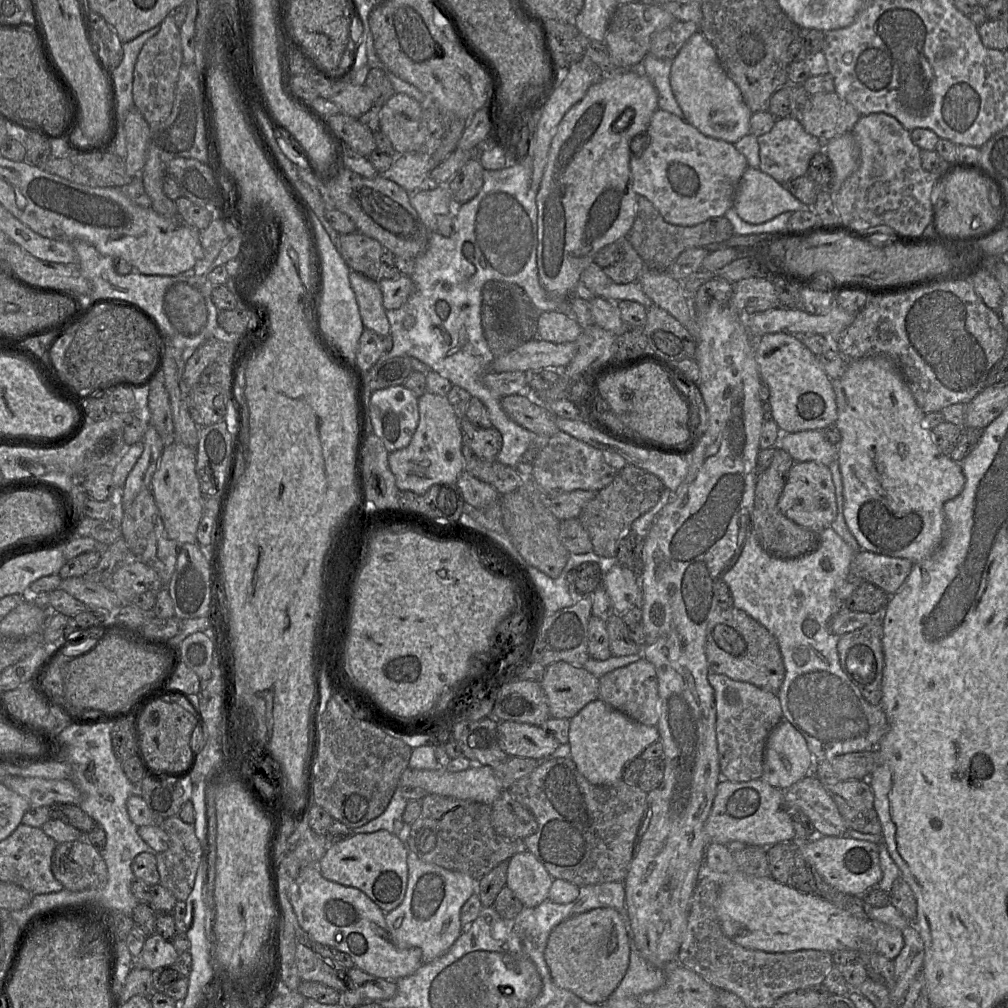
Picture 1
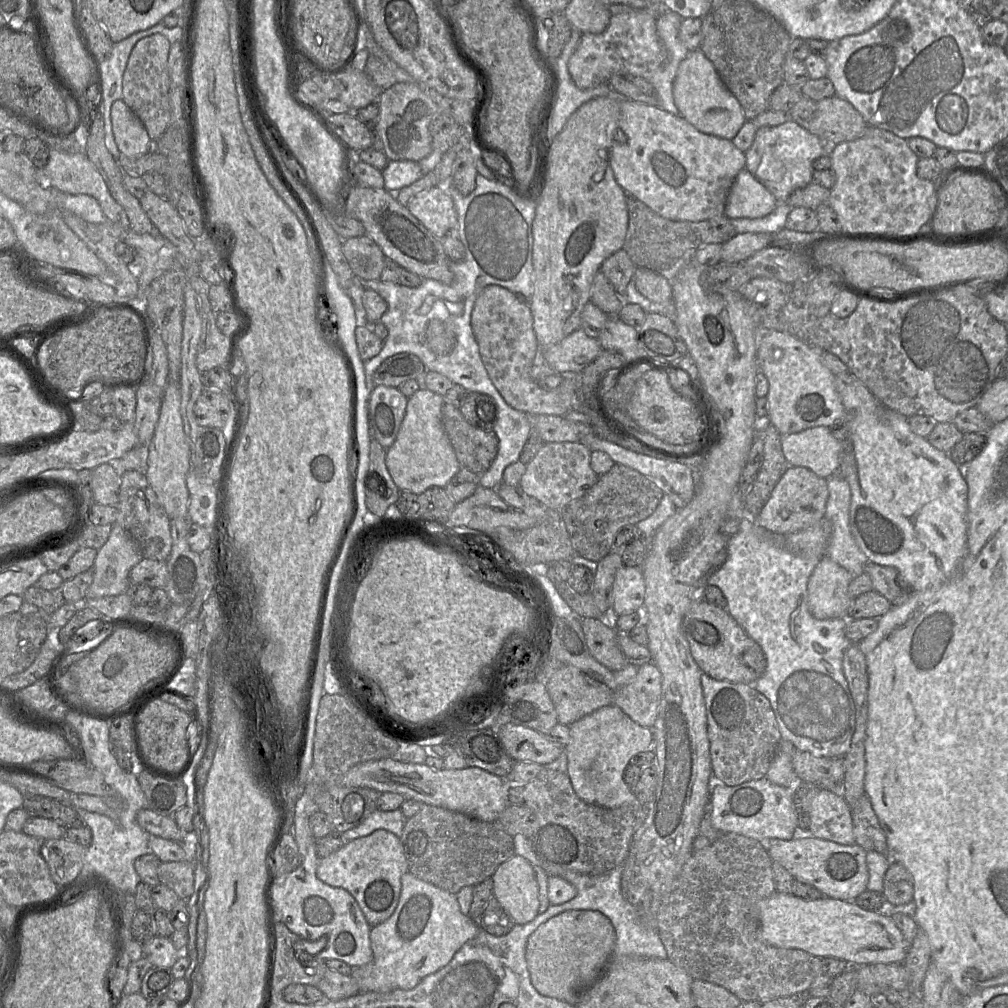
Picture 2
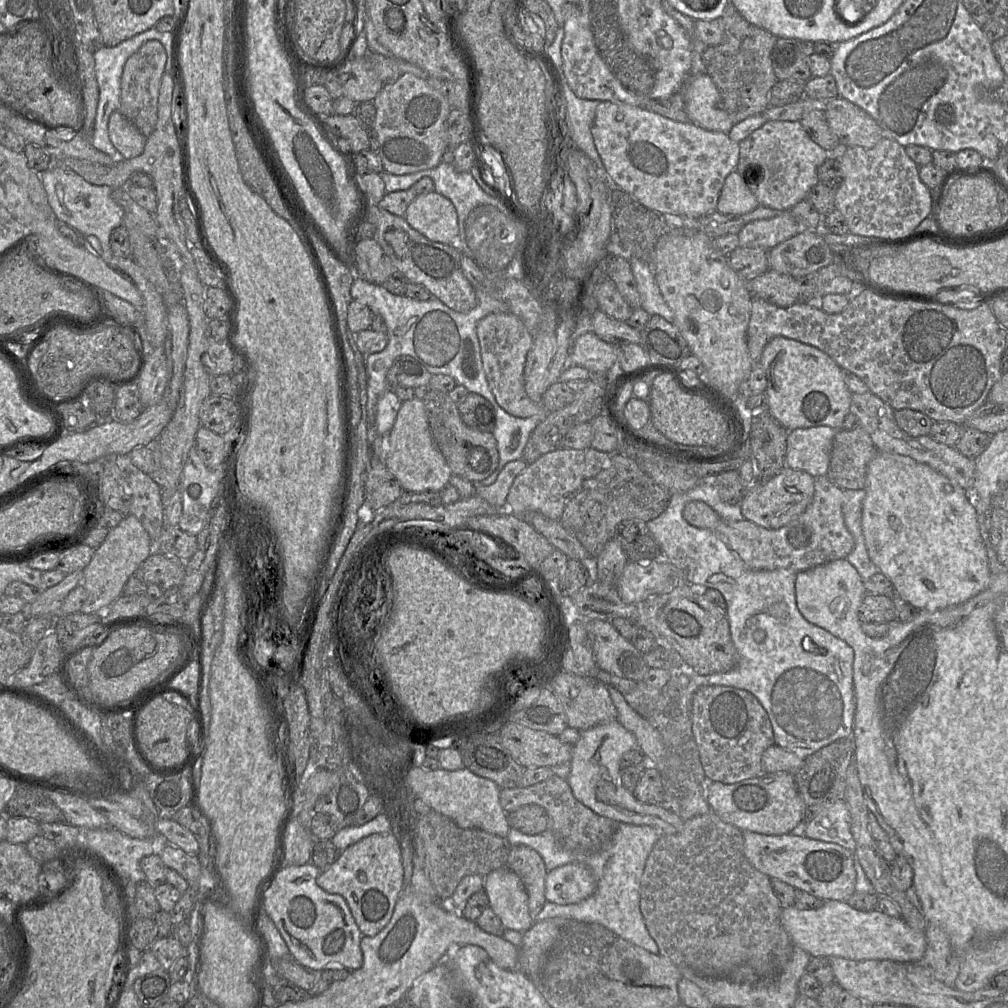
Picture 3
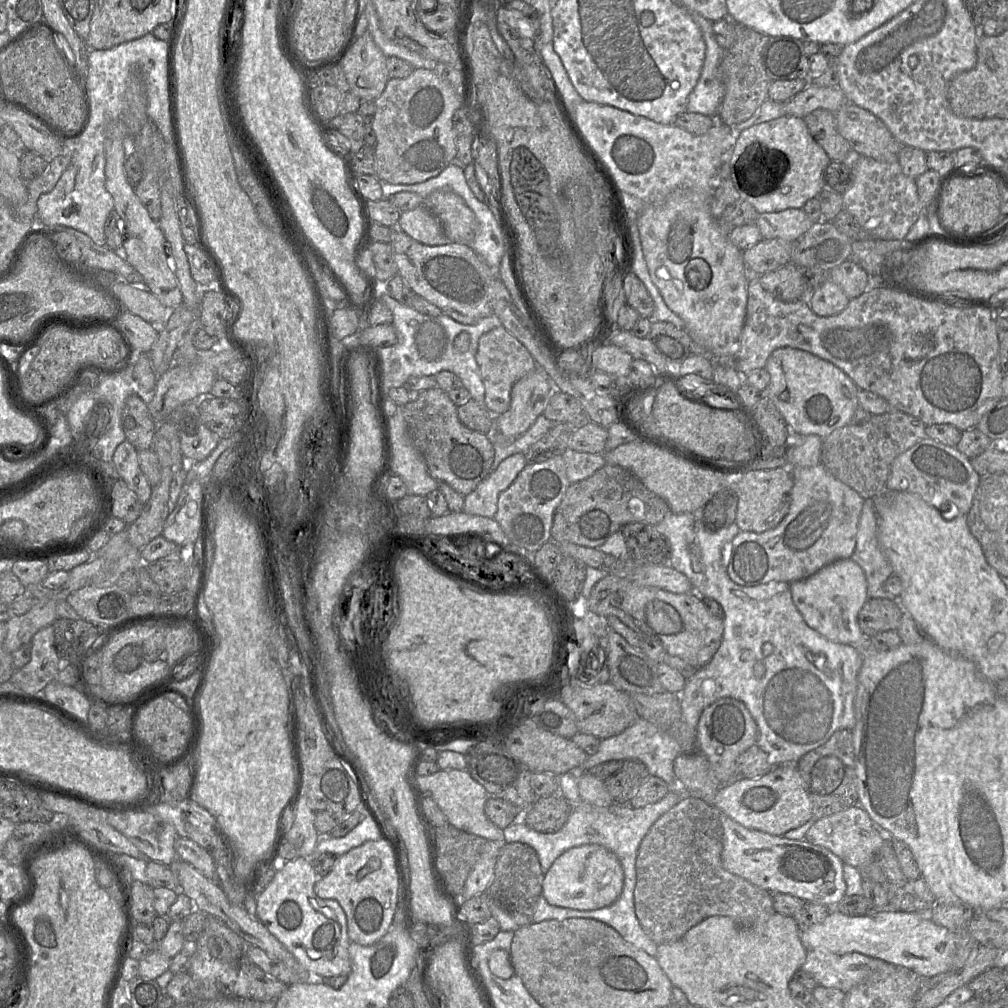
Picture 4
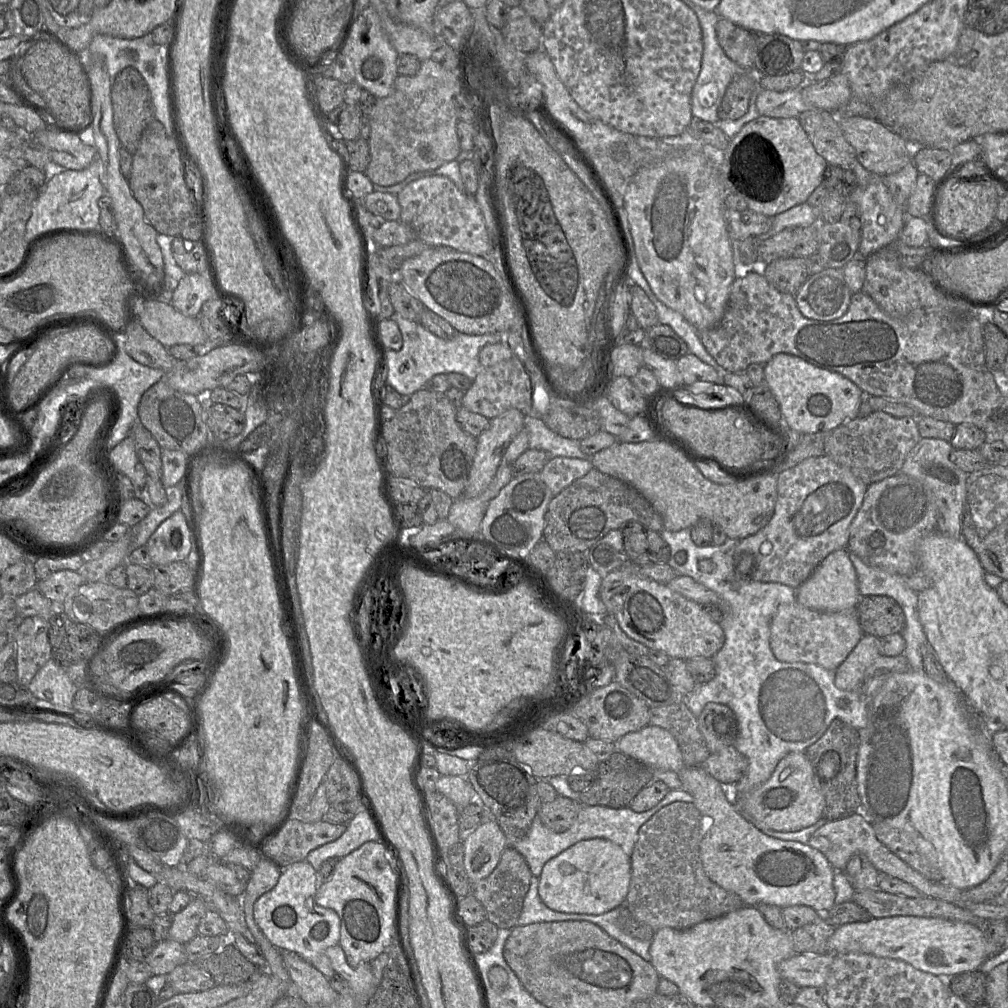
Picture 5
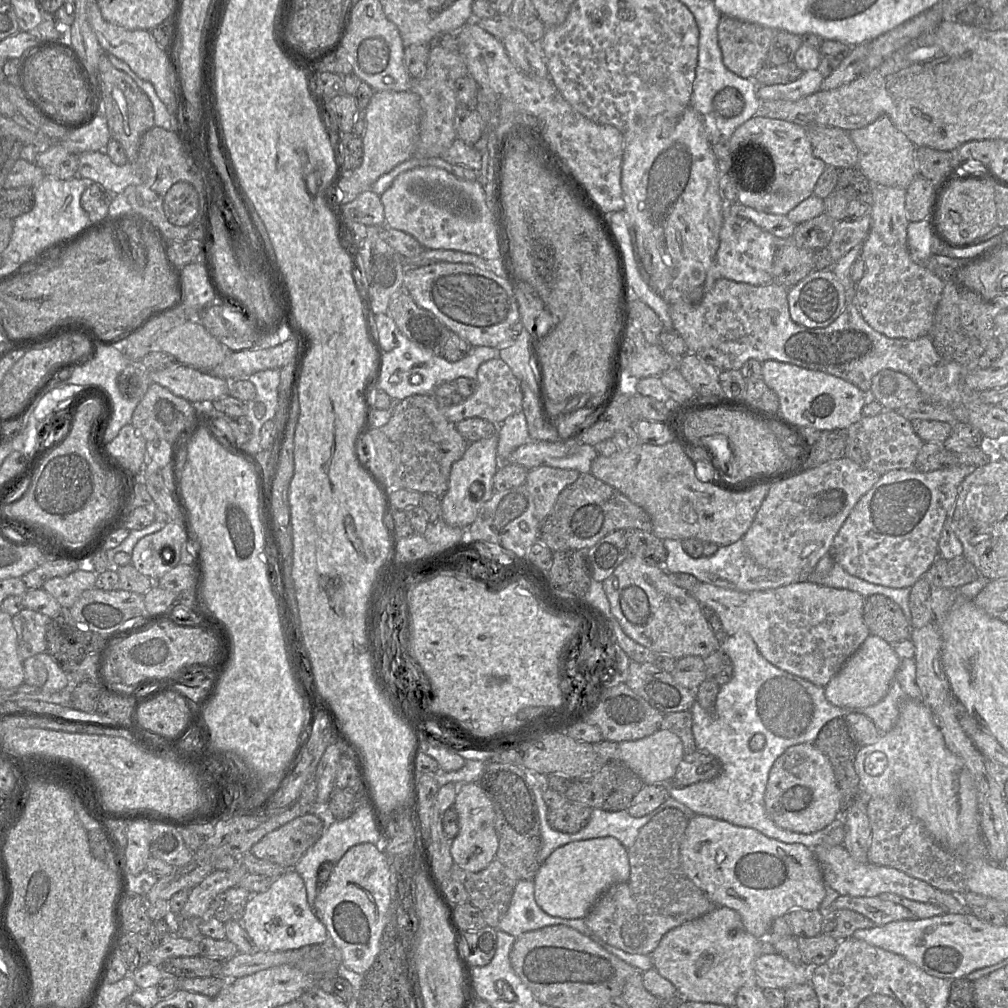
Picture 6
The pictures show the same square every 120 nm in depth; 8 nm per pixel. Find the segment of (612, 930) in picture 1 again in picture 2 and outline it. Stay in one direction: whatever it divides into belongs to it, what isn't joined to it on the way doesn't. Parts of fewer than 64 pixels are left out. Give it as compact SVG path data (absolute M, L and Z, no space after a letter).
M595 910L564 911L541 924L528 938L525 958L531 983L542 995L576 1005L580 994L599 977L613 955L616 941L615 929L604 914Z

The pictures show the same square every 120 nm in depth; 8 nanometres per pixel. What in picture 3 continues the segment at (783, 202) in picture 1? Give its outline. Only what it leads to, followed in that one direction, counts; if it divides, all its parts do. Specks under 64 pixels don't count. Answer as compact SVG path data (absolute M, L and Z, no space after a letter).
M736 170L732 171L725 179L716 210L723 214L743 215L759 205L743 177Z

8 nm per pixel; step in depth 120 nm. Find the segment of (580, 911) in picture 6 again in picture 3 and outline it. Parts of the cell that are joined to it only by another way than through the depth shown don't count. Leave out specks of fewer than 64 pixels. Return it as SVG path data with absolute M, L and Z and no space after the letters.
M568 863L549 871L545 878L545 898L559 905L578 903L596 889L596 879L582 864Z

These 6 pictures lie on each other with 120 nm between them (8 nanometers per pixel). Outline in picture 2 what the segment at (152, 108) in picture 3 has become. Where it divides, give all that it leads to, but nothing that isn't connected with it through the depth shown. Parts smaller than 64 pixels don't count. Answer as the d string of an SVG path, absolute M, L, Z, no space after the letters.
M159 33L140 39L131 51L123 73L122 100L141 120L152 141L158 140L166 131L172 114L168 74L170 46L169 40Z

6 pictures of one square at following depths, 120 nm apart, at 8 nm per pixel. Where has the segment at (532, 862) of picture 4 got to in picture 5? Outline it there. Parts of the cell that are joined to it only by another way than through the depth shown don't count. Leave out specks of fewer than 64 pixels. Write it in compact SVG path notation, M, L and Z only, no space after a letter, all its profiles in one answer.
M508 845L492 873L471 885L471 894L483 905L490 922L499 929L513 929L517 926L531 877L532 873L524 857L513 846Z

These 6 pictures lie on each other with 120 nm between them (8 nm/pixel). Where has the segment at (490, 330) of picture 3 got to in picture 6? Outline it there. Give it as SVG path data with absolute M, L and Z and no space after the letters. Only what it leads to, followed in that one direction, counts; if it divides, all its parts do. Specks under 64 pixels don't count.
M494 358L484 362L478 368L476 384L475 392L460 404L443 406L443 414L449 422L457 424L464 419L478 417L500 426L507 417L522 411L523 393L520 381L502 359Z

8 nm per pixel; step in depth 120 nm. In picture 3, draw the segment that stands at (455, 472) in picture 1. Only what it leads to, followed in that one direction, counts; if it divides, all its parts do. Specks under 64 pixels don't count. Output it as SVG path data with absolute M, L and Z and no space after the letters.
M413 397L402 402L389 435L379 437L382 437L385 448L385 464L394 474L403 491L439 492L449 482L452 472L433 439L423 400Z

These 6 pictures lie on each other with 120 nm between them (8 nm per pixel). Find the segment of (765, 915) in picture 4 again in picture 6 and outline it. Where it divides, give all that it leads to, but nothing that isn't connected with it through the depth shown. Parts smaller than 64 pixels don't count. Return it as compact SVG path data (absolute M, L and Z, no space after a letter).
M667 808L644 825L635 843L628 848L630 877L628 884L640 911L695 920L717 906L684 873L680 861L680 843L688 826L688 819L677 808Z

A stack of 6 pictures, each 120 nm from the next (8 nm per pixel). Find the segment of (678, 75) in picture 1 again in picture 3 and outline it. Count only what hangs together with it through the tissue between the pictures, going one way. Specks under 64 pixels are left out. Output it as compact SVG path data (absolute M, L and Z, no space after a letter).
M705 72L689 76L680 90L690 122L710 131L729 133L734 121L721 106L721 95Z

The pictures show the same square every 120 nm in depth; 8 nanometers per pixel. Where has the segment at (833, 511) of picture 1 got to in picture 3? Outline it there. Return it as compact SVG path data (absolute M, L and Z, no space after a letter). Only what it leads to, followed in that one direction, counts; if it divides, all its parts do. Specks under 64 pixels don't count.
M784 467L776 476L767 481L757 479L746 489L740 503L746 520L767 529L778 529L790 523L810 505L814 496L815 478L802 471Z

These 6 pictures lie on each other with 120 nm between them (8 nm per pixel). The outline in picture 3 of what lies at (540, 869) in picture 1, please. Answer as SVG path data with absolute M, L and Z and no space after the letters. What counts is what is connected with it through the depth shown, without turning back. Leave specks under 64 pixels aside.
M506 866L498 868L484 879L489 907L499 917L505 929L525 932L533 925L529 915L528 895L516 873Z

